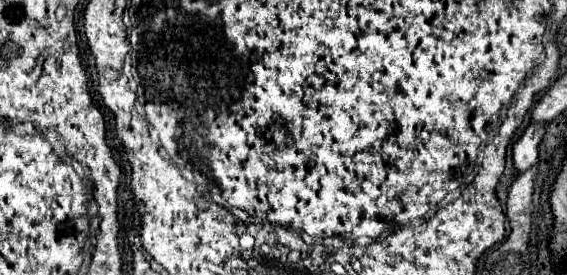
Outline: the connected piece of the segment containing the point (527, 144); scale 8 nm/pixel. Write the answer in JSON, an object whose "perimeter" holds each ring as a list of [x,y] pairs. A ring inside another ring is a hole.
{"perimeter":[[[529,124],[527,130],[521,134],[521,138],[513,144],[513,166],[517,174],[523,174],[531,166],[537,164],[537,146],[545,134],[547,124]]]}

